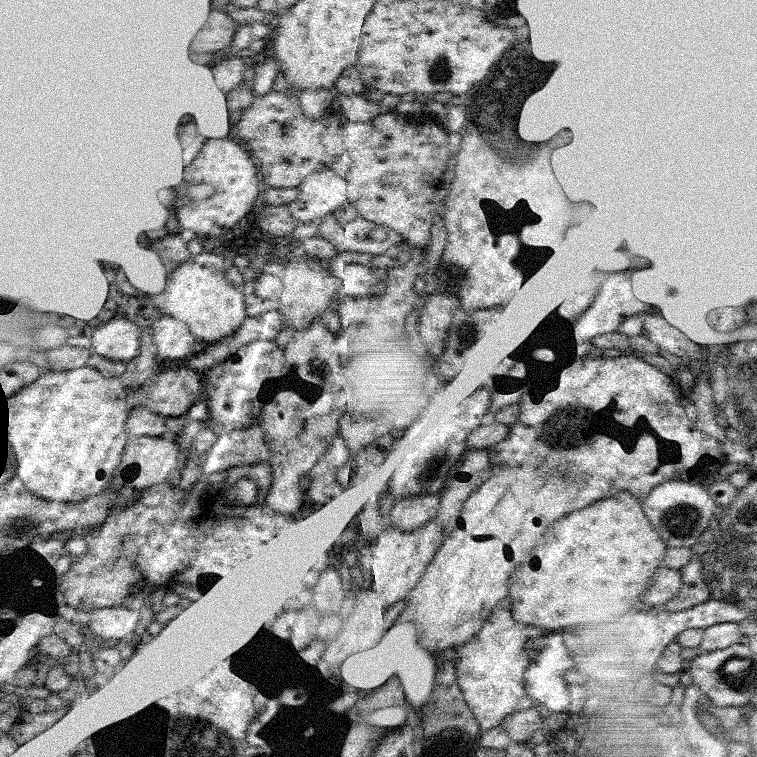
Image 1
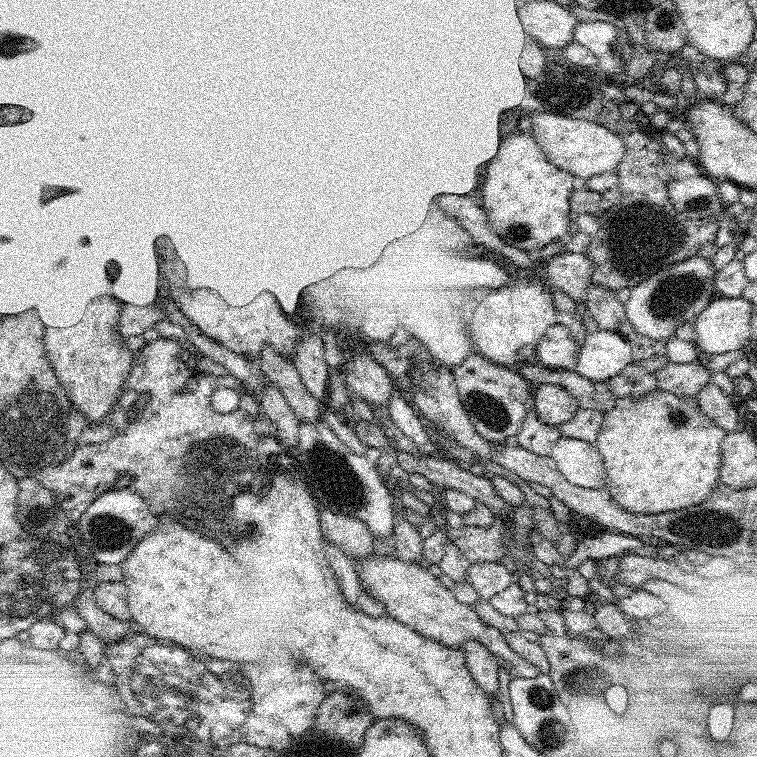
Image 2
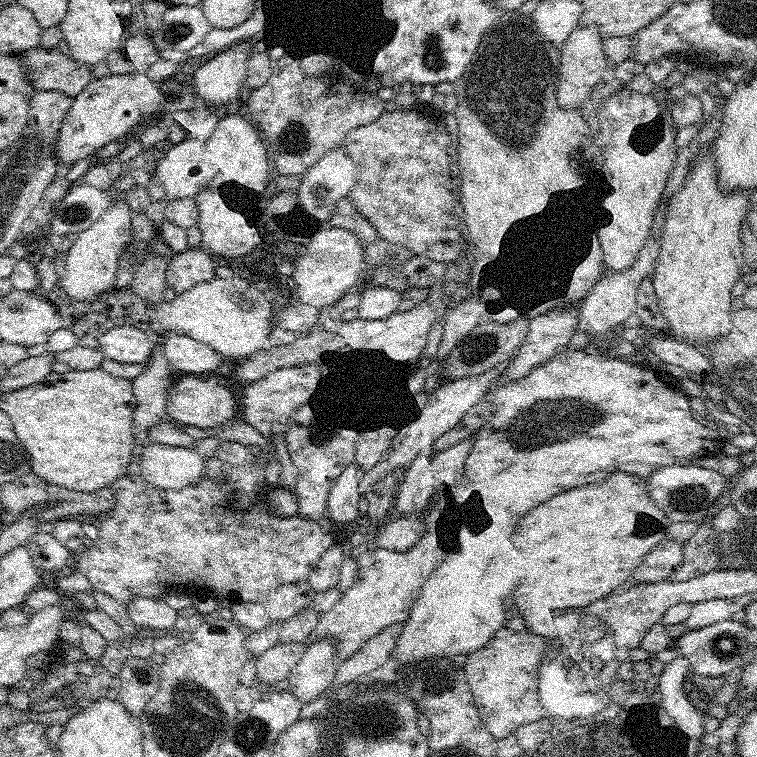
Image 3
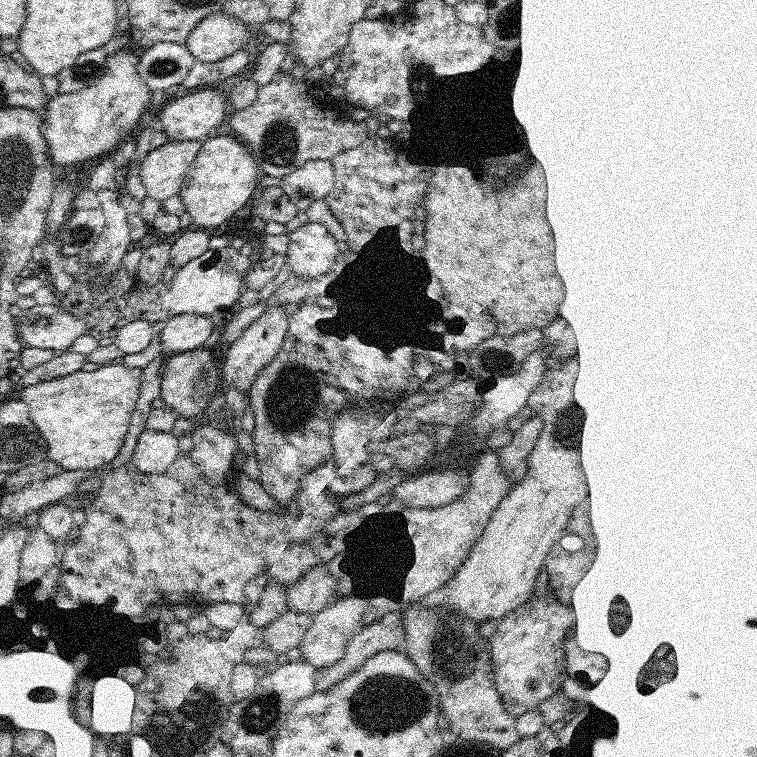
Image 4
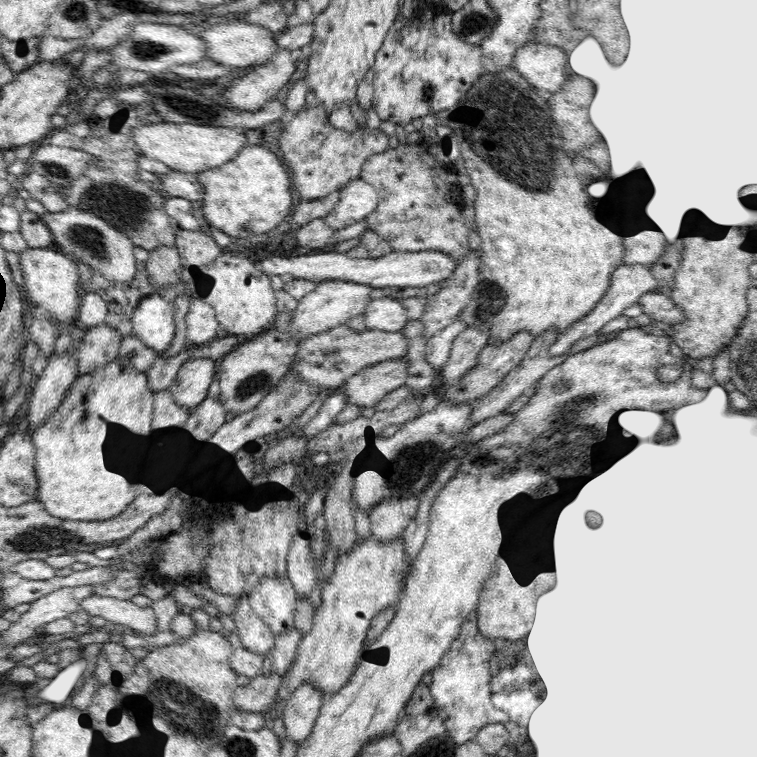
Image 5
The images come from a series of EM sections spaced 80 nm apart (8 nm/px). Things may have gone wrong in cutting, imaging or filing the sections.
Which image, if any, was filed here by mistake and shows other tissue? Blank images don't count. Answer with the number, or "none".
none

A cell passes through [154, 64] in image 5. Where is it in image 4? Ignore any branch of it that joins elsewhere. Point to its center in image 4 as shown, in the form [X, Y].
[164, 66]

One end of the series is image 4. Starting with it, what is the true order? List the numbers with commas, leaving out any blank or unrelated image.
4, 3, 1, 5, 2

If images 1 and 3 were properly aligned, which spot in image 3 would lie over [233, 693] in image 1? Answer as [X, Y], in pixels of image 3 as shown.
[224, 655]

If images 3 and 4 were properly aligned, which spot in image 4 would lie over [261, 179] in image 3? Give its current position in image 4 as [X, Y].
[251, 184]

